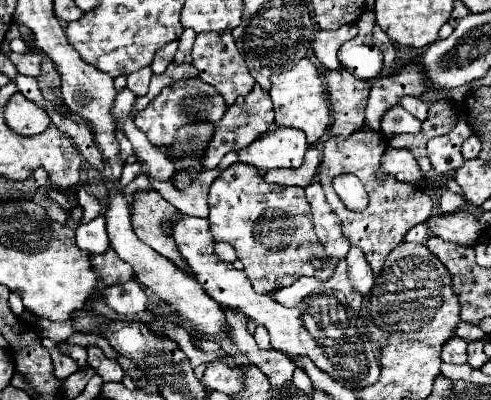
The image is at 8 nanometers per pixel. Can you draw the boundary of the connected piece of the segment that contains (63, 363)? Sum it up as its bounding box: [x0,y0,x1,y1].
[42,339,78,381]

